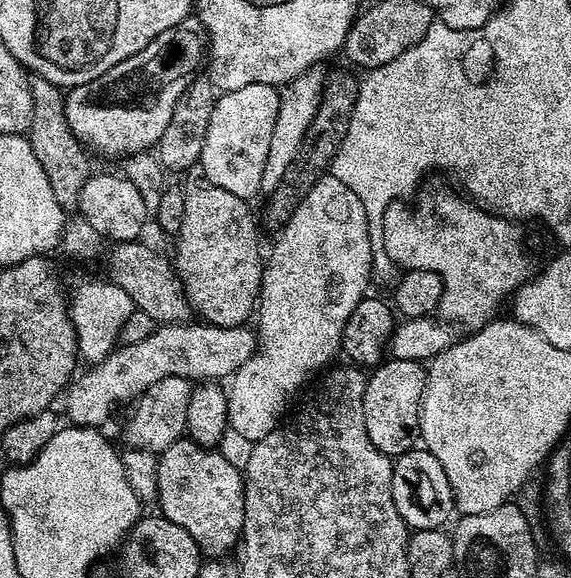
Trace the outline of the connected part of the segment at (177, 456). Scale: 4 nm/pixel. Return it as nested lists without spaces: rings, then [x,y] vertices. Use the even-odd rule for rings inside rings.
[[[182,438],[171,442],[167,450],[163,450],[157,457],[159,482],[157,483],[156,507],[159,506],[160,515],[165,516],[175,526],[183,526],[191,538],[201,547],[202,553],[209,558],[221,558],[226,555],[228,548],[236,549],[243,530],[245,517],[245,477],[242,469],[231,466],[227,458],[216,447],[197,443],[196,440]]]

